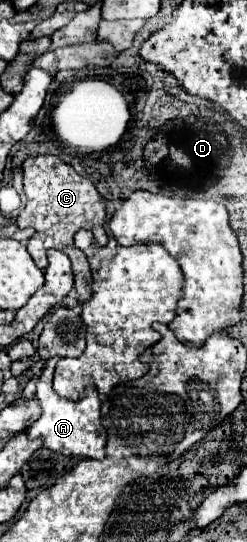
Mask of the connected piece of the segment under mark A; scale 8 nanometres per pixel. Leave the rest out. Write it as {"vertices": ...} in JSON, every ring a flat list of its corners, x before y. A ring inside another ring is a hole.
{"vertices":[[51,358,47,362,47,368,43,372,43,376,39,378,39,384,37,384,37,398,41,402,41,418,31,426,27,428,27,436,31,440,35,438,43,438,43,446,53,450,53,452,59,452,59,454,65,454,65,456,75,456,75,458,103,458,105,456,105,440,107,440,107,432,101,424,101,414,99,414,99,408,101,408,101,400,99,400,99,394,95,388,87,388,85,390,85,398,81,398,79,402,73,402,69,398,61,398,51,382,53,382,53,370,55,370,55,362,57,358]]}

